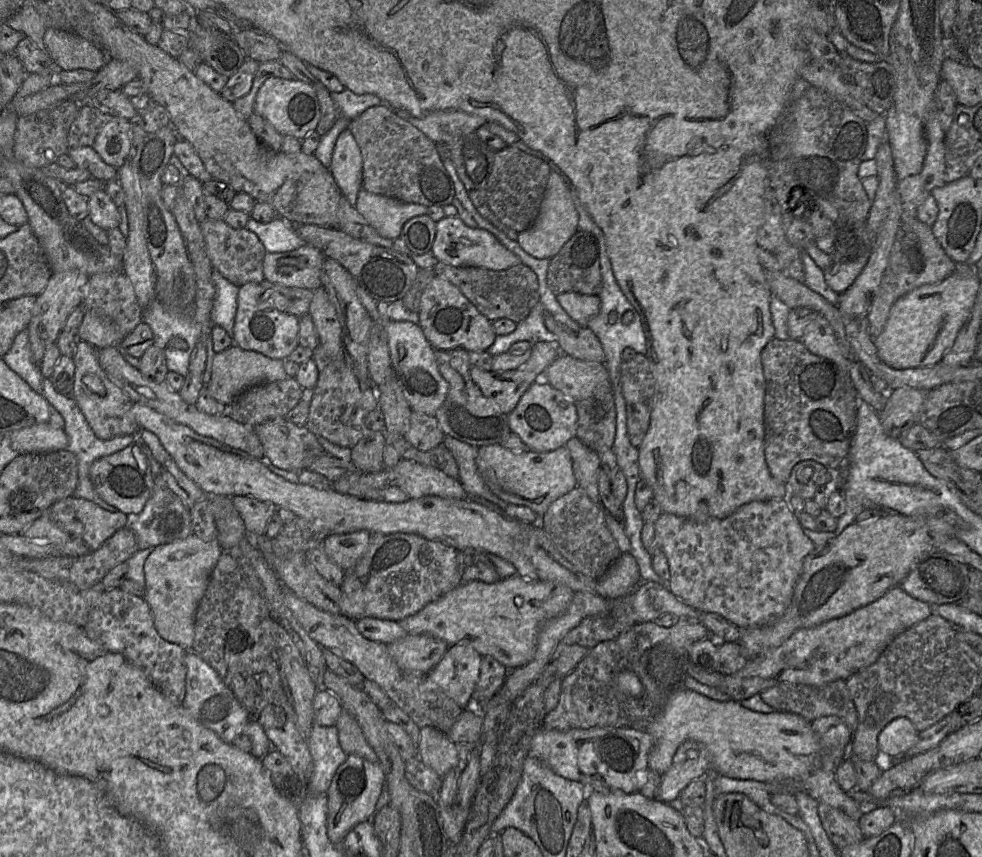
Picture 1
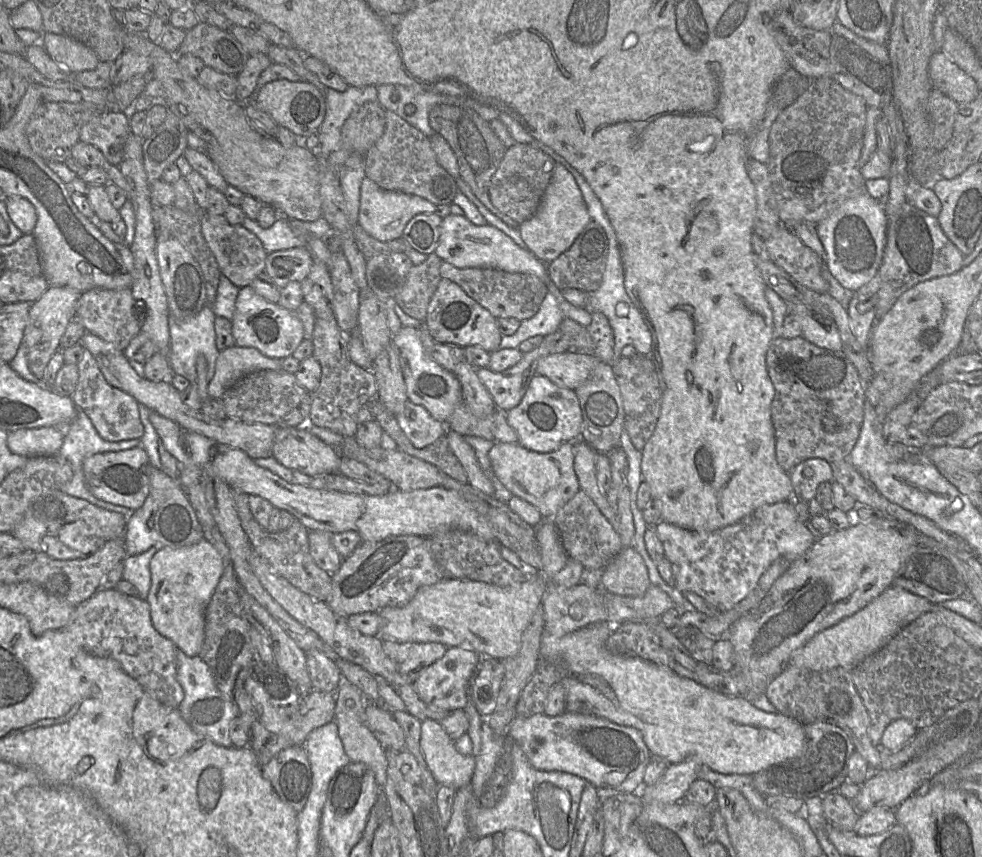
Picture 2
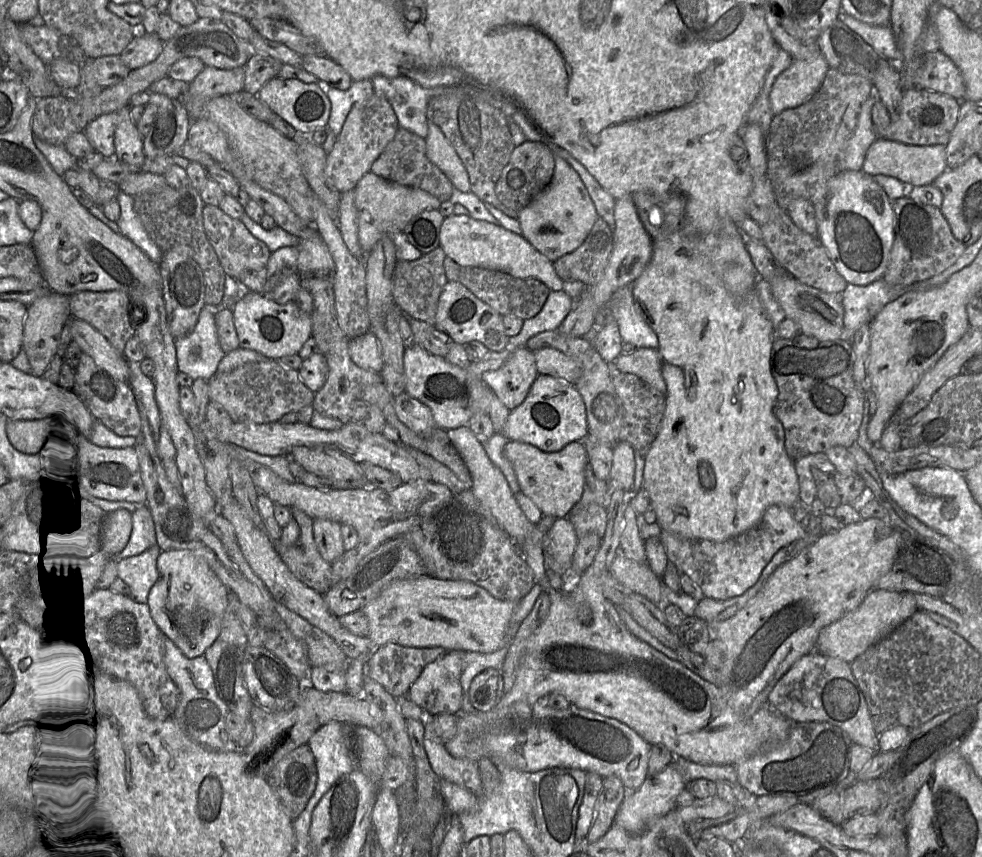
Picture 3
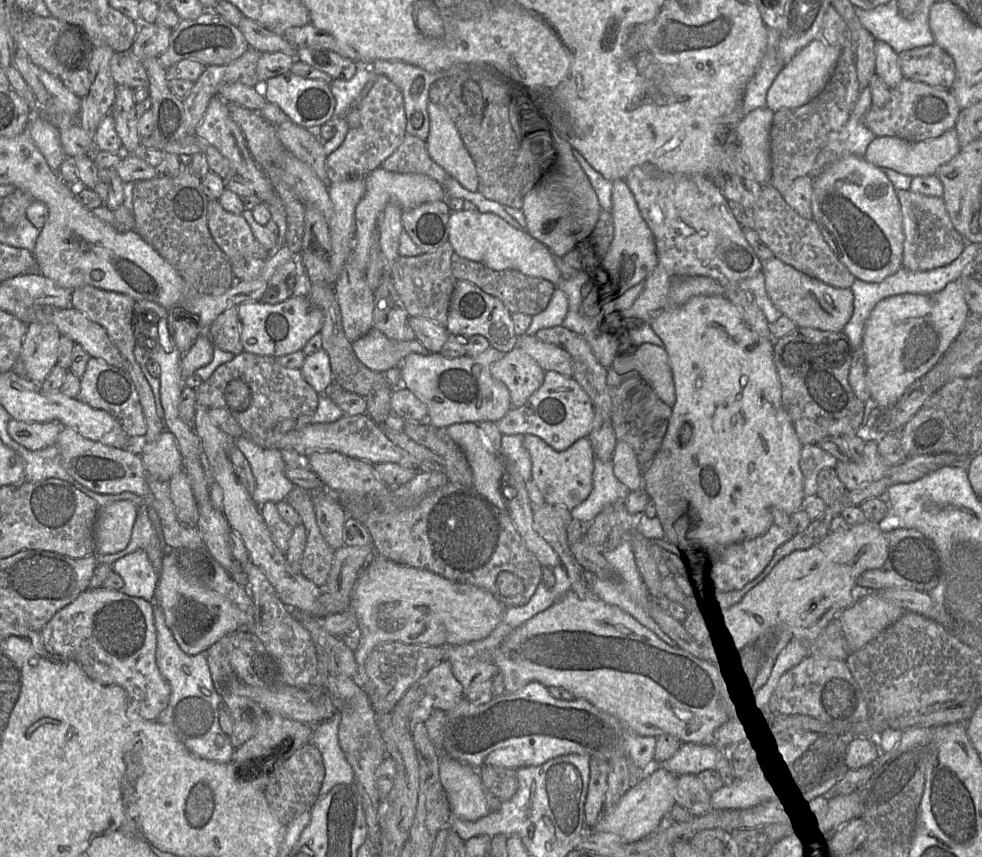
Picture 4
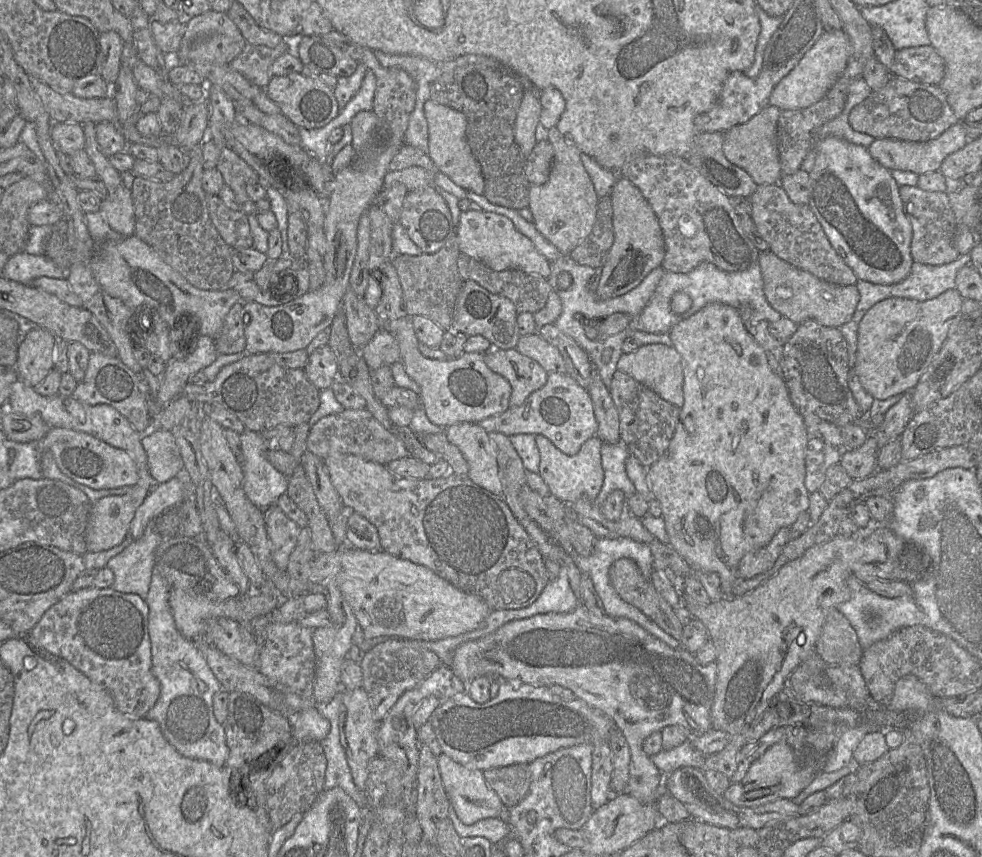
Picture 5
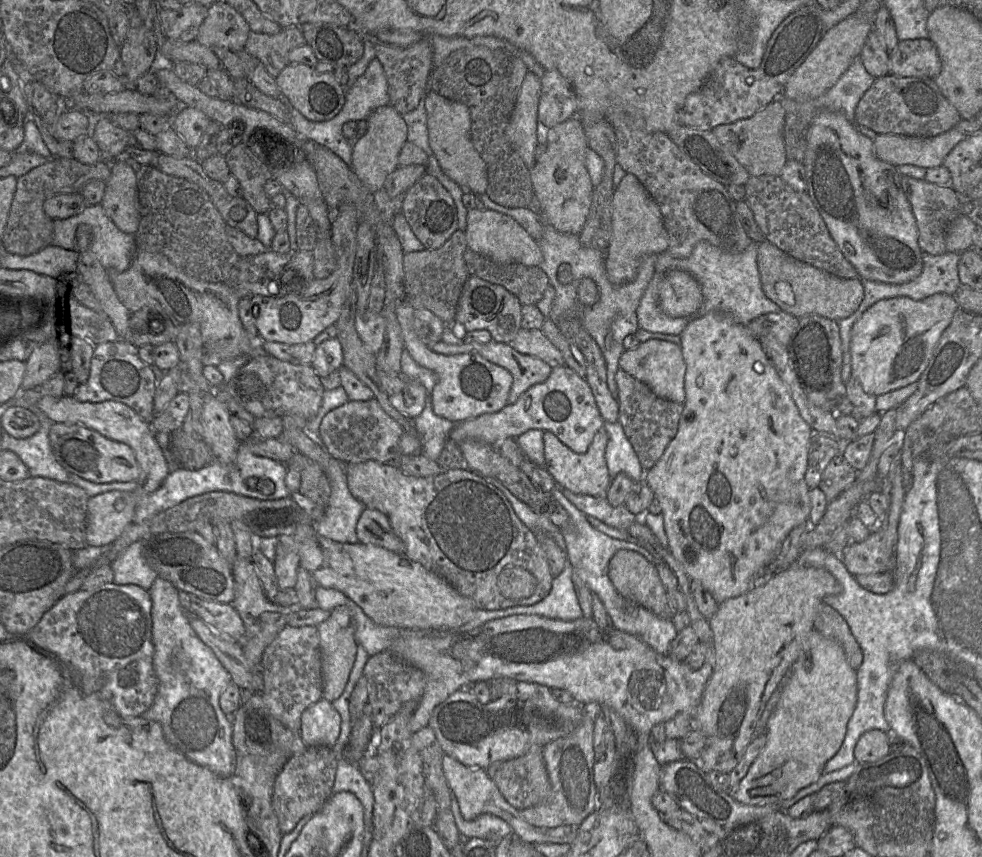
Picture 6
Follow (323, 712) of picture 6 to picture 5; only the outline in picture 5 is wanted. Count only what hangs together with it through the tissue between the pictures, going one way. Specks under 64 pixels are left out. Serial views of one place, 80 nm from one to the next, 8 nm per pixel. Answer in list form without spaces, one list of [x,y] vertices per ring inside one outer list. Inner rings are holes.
[[[318,706],[309,707],[290,717],[292,734],[299,742],[321,742],[330,731],[330,722]]]

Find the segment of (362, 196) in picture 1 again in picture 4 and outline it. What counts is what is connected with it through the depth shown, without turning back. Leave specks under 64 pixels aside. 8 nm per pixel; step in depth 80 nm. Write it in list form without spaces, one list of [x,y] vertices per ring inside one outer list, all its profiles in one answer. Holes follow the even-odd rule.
[[[381,167],[372,170],[365,176],[365,193],[355,208],[355,243],[351,253],[353,265],[366,272],[377,218],[388,203],[396,203],[403,210],[409,210],[426,202],[445,199],[443,186],[425,174],[396,173]]]

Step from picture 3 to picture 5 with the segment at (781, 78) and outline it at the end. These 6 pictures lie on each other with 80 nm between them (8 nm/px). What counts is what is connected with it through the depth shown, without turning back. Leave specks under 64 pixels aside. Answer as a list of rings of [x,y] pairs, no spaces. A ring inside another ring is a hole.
[[[843,29],[825,31],[798,64],[773,89],[769,104],[780,110],[807,108],[820,101],[845,70],[851,44]]]

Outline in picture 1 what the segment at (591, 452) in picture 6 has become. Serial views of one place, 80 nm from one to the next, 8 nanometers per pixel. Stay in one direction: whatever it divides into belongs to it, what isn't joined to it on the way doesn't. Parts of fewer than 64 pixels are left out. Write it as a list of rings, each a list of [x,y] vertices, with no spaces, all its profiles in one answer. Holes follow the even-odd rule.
[[[501,444],[483,446],[478,448],[476,465],[485,484],[499,499],[529,507],[539,516],[543,516],[555,500],[578,486],[566,446],[548,452],[514,452]]]

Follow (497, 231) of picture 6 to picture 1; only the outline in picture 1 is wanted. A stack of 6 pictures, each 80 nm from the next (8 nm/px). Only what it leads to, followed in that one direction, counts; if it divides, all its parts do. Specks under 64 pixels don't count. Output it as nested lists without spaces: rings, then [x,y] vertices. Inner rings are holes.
[[[445,216],[436,222],[435,238],[430,253],[437,261],[454,267],[477,267],[488,270],[506,270],[522,264],[493,234],[484,229],[468,227],[457,216]]]

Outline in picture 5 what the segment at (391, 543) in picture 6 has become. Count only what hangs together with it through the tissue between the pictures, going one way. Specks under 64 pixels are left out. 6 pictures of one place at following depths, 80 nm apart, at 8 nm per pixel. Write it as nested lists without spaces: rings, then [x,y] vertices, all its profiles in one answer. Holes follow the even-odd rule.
[[[350,511],[346,541],[354,549],[366,551],[377,551],[381,549],[377,528],[363,516]]]

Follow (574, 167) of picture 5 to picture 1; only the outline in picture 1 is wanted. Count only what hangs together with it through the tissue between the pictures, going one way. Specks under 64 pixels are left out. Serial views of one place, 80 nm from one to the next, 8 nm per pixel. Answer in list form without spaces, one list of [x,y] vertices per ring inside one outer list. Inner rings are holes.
[[[551,171],[539,213],[529,228],[518,233],[516,241],[531,256],[537,259],[551,259],[578,231],[578,221],[577,200],[572,188],[560,172]]]

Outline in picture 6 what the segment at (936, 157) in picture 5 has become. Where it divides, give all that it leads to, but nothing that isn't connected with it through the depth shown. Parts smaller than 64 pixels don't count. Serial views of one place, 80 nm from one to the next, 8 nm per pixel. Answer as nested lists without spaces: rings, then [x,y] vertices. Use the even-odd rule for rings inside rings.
[[[955,127],[933,137],[879,134],[874,139],[874,153],[893,167],[911,164],[929,169],[943,165],[946,156],[965,137]]]

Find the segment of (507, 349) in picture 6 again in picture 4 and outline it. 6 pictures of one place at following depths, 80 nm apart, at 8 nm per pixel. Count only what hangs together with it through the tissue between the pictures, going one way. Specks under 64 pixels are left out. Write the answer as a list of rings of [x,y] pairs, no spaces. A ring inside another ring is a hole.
[[[516,346],[491,365],[490,373],[507,386],[512,408],[518,408],[542,386],[546,372],[530,355]]]

